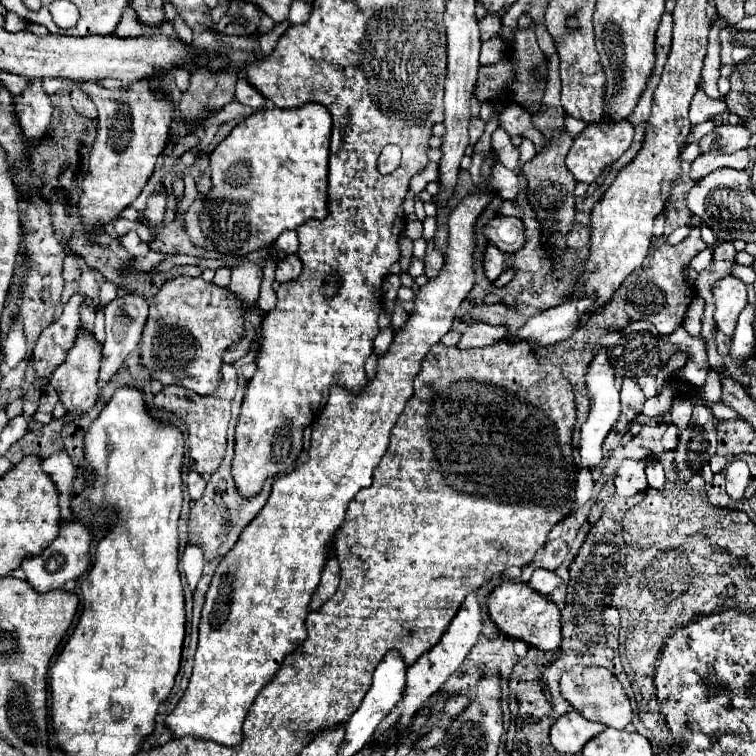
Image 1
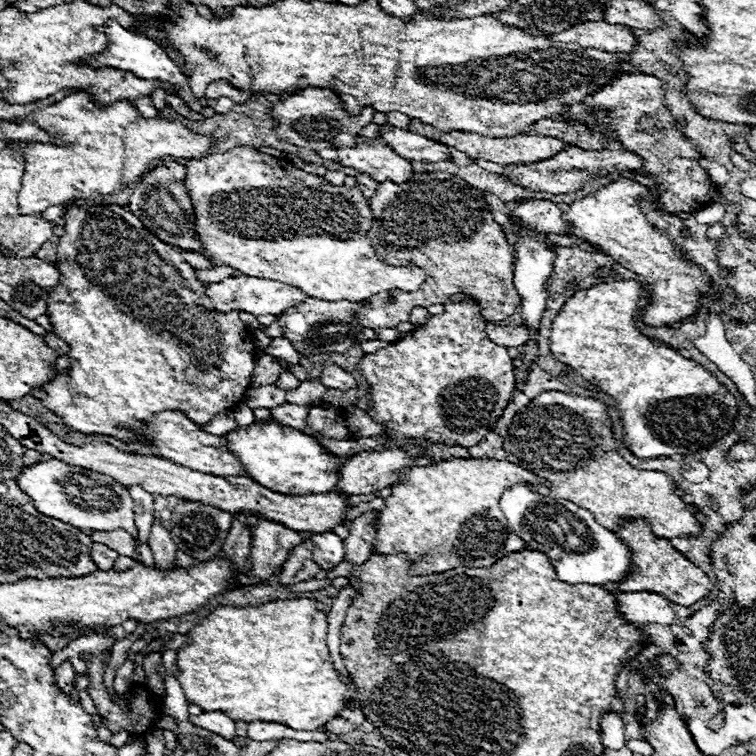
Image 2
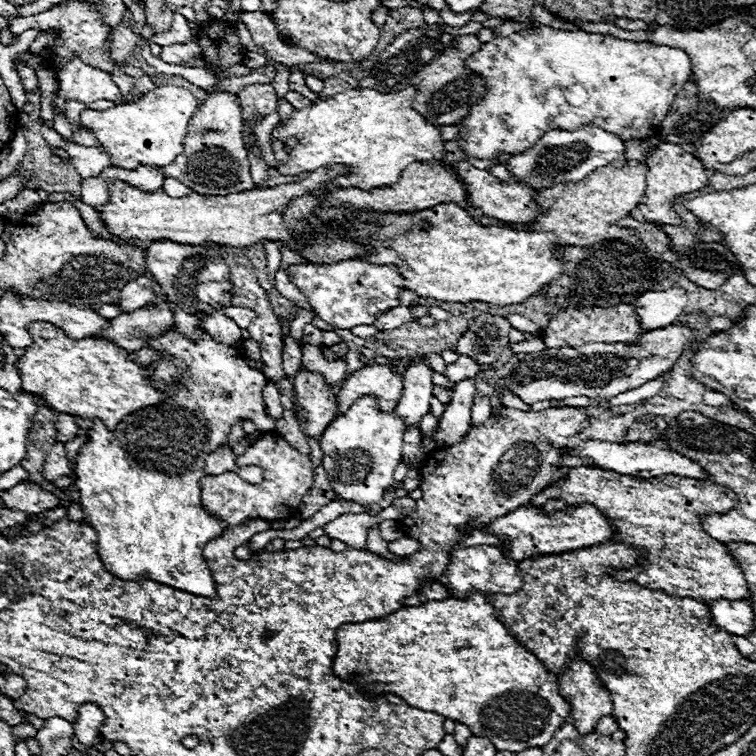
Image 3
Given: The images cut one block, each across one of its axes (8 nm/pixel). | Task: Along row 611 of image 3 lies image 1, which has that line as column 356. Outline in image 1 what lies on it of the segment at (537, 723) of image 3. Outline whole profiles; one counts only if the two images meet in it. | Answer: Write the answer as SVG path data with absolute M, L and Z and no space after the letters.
M472 194L464 198L456 210L448 218L450 242L446 252L446 264L438 278L430 280L420 292L414 296L416 310L406 322L404 328L398 330L394 342L390 344L388 352L378 360L378 372L372 382L368 382L366 390L360 396L348 394L342 386L330 388L330 400L322 414L318 416L312 442L308 450L308 460L300 464L294 472L280 476L272 484L270 498L260 514L246 526L234 548L222 558L218 564L210 588L206 592L206 604L202 610L200 620L200 638L194 656L194 670L176 708L166 716L166 728L172 732L174 738L194 736L198 740L212 740L222 746L236 746L244 738L242 724L244 718L260 694L260 690L276 676L282 662L298 642L306 640L306 614L308 602L312 592L320 582L320 572L326 564L326 546L330 546L336 530L344 520L344 512L348 502L358 494L360 488L372 484L372 470L378 466L382 456L388 448L391 430L404 410L408 398L412 396L412 382L420 372L420 364L424 354L442 340L442 336L452 328L452 320L456 316L458 306L468 296L474 284L474 270L472 270L472 252L474 252L474 224L478 214L488 204L486 194Z

